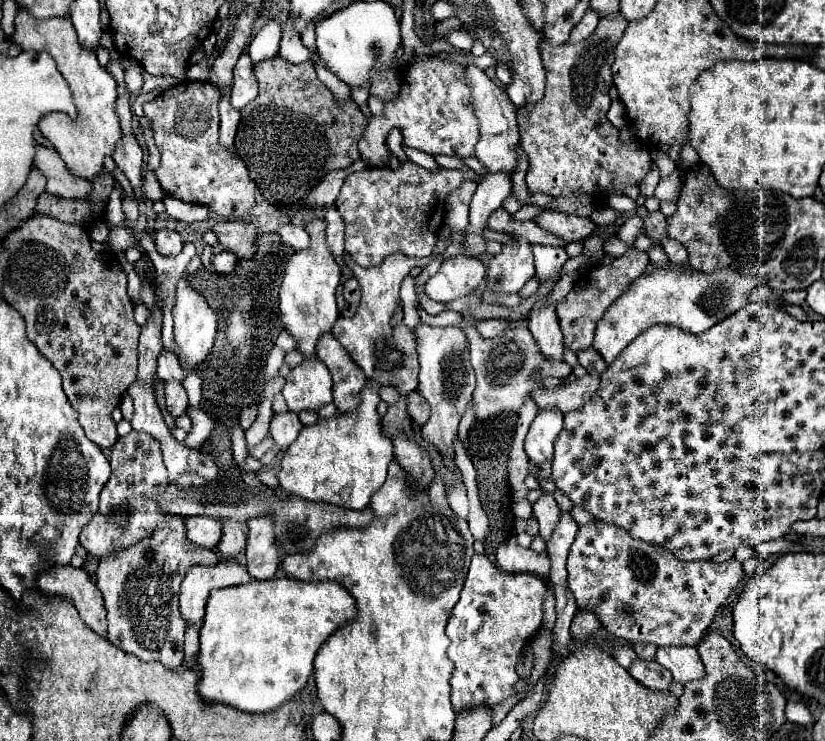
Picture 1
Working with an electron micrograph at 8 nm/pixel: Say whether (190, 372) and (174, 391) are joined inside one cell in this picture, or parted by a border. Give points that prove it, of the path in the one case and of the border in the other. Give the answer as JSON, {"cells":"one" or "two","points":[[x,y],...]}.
{"cells":"two","points":[[182,382],[182,384],[185,386],[188,395],[189,407]]}

